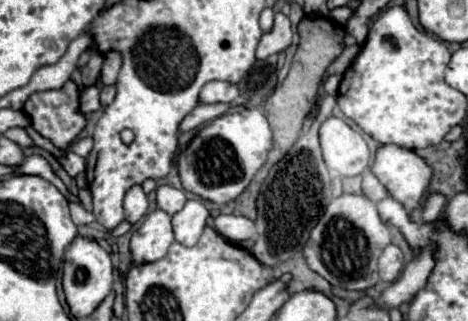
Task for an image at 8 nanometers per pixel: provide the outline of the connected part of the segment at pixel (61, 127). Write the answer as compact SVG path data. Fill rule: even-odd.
M67 81L59 91L33 93L25 103L25 113L29 113L31 125L43 137L67 149L85 127L85 115L79 111L77 103L79 89L73 81Z

